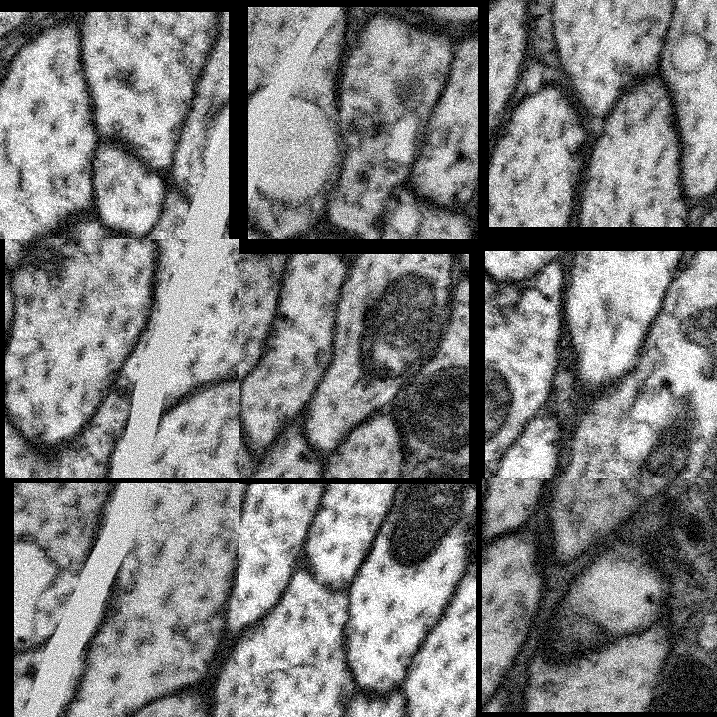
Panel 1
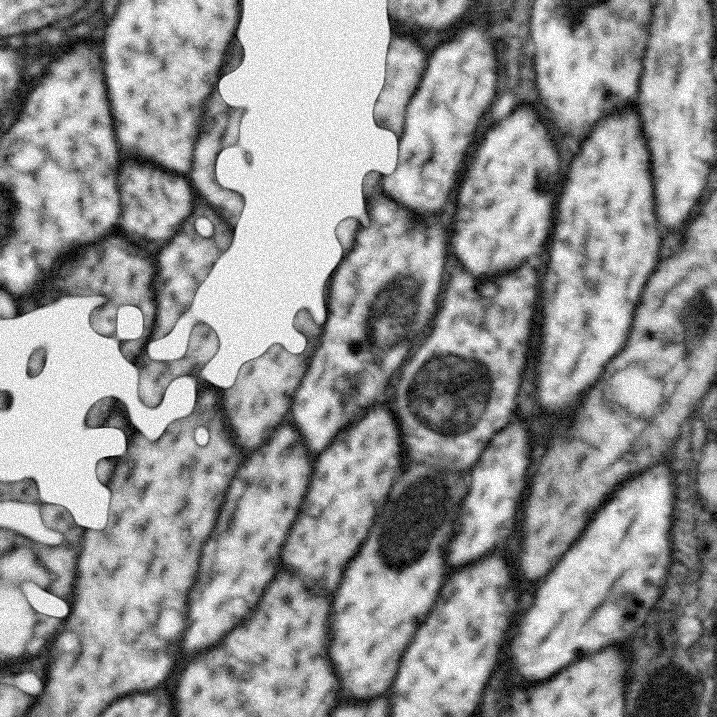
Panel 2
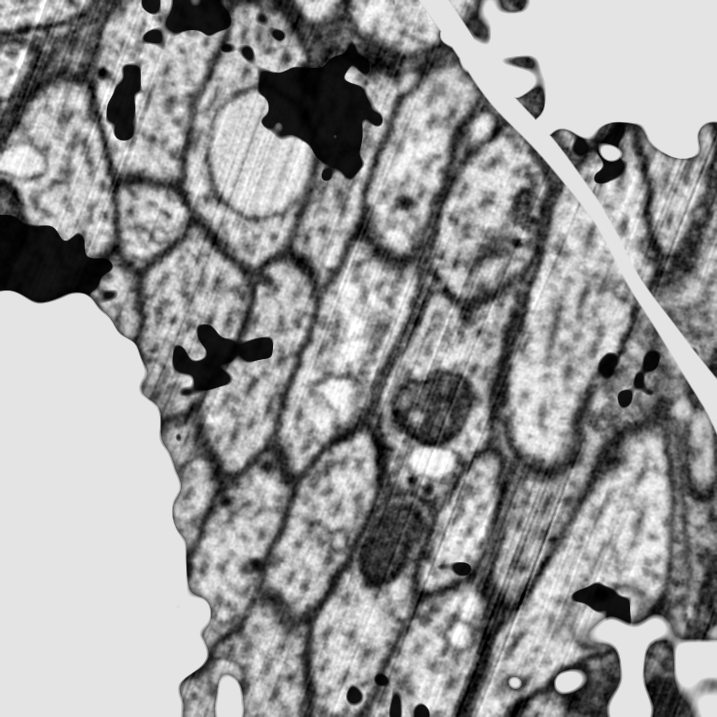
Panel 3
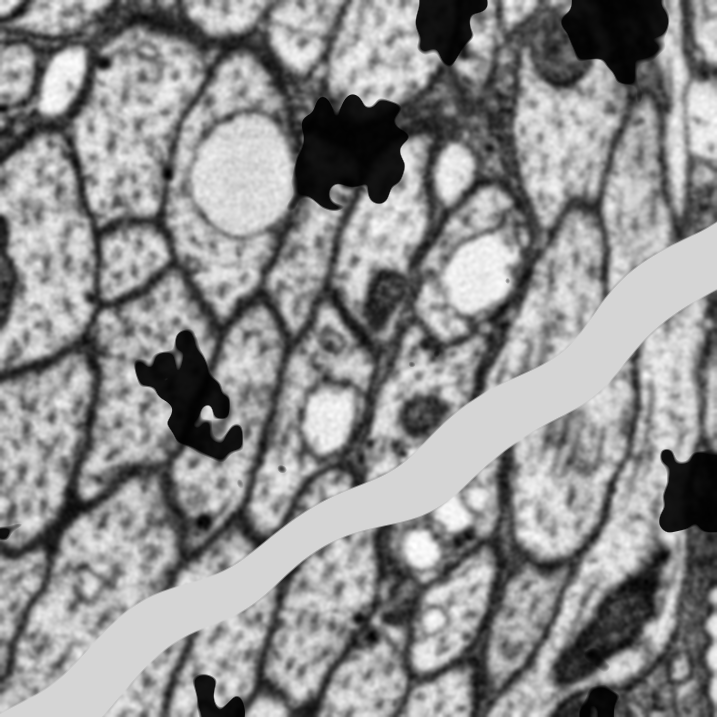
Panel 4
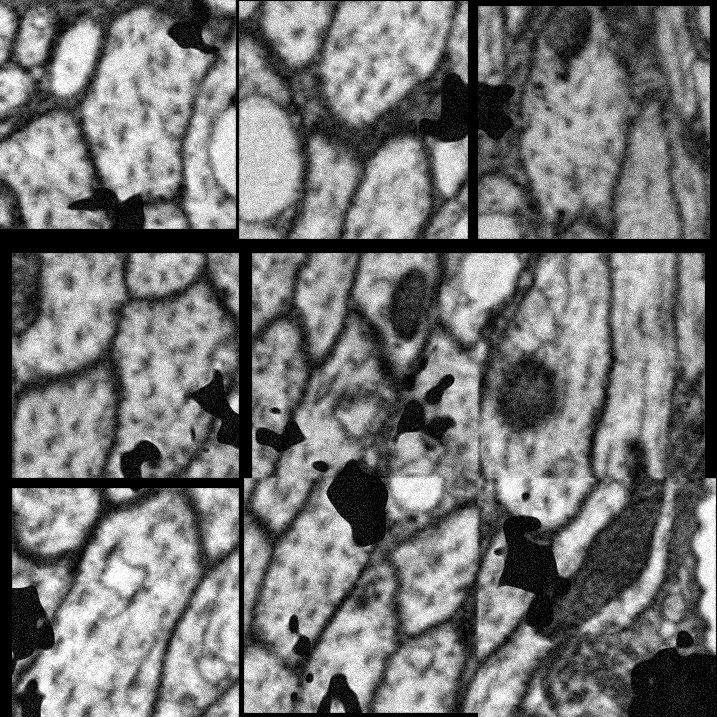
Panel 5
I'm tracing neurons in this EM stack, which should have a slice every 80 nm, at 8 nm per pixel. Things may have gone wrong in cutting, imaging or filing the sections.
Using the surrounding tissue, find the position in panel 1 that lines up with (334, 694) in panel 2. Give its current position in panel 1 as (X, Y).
(344, 705)

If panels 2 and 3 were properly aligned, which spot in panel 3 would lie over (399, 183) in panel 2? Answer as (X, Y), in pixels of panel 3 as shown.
(386, 191)

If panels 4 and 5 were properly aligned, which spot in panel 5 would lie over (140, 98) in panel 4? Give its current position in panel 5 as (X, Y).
(156, 63)

